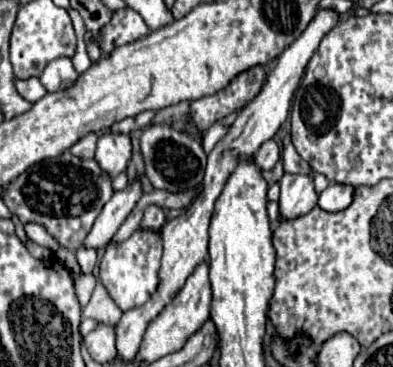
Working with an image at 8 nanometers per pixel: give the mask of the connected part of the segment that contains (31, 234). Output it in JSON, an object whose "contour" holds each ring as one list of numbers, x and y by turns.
{"contour":[[26,224,24,226,26,228,26,234,28,234,28,238,32,240,32,242,36,242,38,246,42,246,42,248,48,248,48,250,52,250,52,252,56,252,60,246,58,246,58,242,56,242,56,238,52,238,40,224]]}

